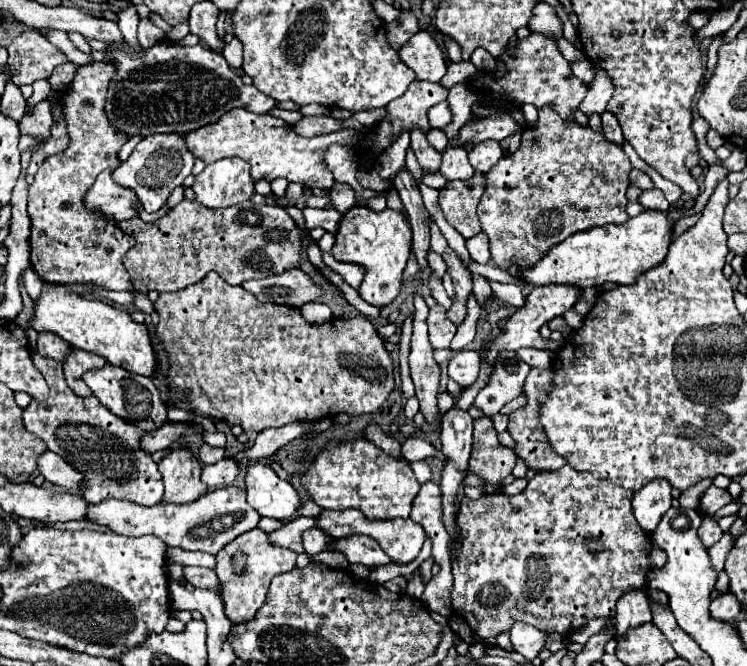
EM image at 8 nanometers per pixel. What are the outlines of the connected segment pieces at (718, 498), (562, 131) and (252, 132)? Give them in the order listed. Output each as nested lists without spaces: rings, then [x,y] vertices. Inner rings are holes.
[[[711,485],[705,495],[701,497],[701,505],[699,511],[701,513],[717,513],[721,507],[725,507],[731,501],[731,495],[725,489],[717,489],[715,485]]]
[[[541,109],[537,125],[523,129],[521,147],[515,153],[501,157],[501,161],[485,173],[487,187],[479,201],[477,213],[483,231],[491,241],[491,257],[503,271],[509,271],[511,267],[535,267],[553,245],[565,241],[573,233],[609,223],[625,223],[629,219],[625,213],[625,191],[629,187],[629,171],[633,167],[623,147],[607,141],[603,131],[581,127],[575,121],[565,125],[561,117],[547,111],[549,109]]]
[[[233,109],[225,113],[217,123],[205,125],[203,129],[195,129],[187,133],[185,137],[187,149],[193,153],[193,157],[213,163],[223,157],[239,157],[249,163],[249,173],[251,179],[257,183],[259,179],[273,181],[277,177],[287,177],[287,181],[295,183],[305,183],[311,189],[331,189],[333,187],[333,175],[327,169],[323,161],[323,153],[331,143],[341,143],[341,145],[353,145],[357,141],[357,131],[355,129],[341,129],[337,133],[329,135],[317,135],[317,137],[301,137],[283,119],[275,119],[271,115],[255,115],[249,113],[247,109]]]

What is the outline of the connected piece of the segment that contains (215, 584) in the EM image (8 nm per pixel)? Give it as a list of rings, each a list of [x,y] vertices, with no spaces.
[[[183,567],[185,571],[185,581],[193,583],[199,589],[213,589],[217,595],[221,595],[221,583],[215,575],[213,569],[205,567]]]

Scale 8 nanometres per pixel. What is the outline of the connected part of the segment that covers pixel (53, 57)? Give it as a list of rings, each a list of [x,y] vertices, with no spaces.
[[[35,29],[19,33],[7,49],[13,81],[19,87],[37,81],[37,77],[51,77],[55,67],[67,63],[67,57]]]

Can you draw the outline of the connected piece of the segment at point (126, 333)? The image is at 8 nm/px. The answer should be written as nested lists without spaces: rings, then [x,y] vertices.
[[[49,285],[41,289],[41,297],[33,301],[33,321],[29,327],[37,333],[49,331],[59,335],[75,349],[91,351],[105,357],[111,365],[119,365],[139,375],[153,375],[155,371],[155,353],[149,343],[149,333],[143,323],[133,323],[127,311],[105,305],[95,299],[83,299],[81,295],[71,293],[65,285]]]

